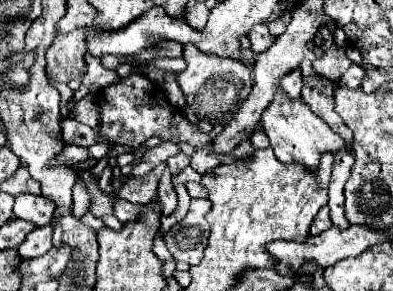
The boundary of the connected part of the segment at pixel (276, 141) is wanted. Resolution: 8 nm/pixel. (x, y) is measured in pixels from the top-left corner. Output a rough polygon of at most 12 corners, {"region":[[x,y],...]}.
{"region":[[283,89],[261,125],[281,163],[313,173],[347,143]]}

